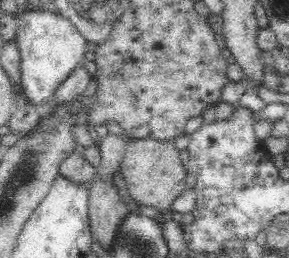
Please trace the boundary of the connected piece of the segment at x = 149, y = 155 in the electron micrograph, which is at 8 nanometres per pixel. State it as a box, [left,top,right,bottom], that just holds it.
[121,139,188,214]

